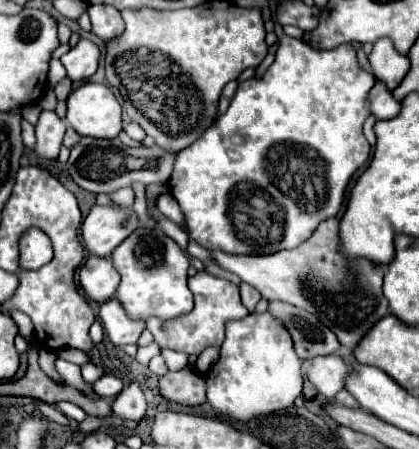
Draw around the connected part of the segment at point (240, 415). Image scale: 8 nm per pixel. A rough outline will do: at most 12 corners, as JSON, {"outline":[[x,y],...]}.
{"outline":[[271,312],[225,324],[211,406],[251,420],[293,406],[301,358]]}

